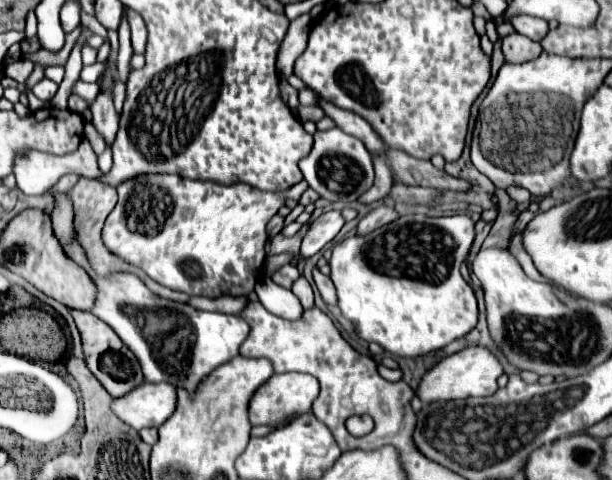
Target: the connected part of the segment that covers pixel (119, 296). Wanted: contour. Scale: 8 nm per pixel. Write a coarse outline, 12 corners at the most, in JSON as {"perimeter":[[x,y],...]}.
{"perimeter":[[73,232],[63,252],[97,286],[91,314],[147,382],[193,390],[249,326],[99,276]]}

